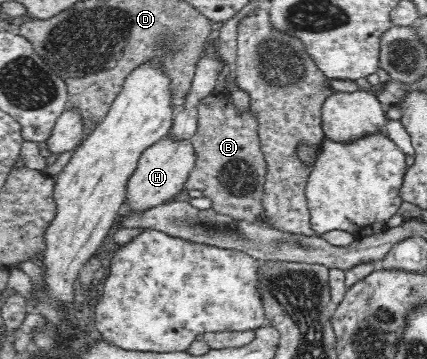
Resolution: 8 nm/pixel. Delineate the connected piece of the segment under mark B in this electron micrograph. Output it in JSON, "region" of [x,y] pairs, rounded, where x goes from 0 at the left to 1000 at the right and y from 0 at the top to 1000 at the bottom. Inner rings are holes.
{"region":[[[492,253],[461,287],[464,351],[457,376],[445,387],[454,415],[457,454],[433,499],[429,535],[471,532],[475,549],[492,554],[492,579],[508,593],[532,596],[555,613],[602,616],[618,593],[614,568],[621,543],[625,490],[625,451],[611,415],[604,373],[604,326],[588,318],[588,298],[578,309],[562,309],[546,284],[539,259]]]}

